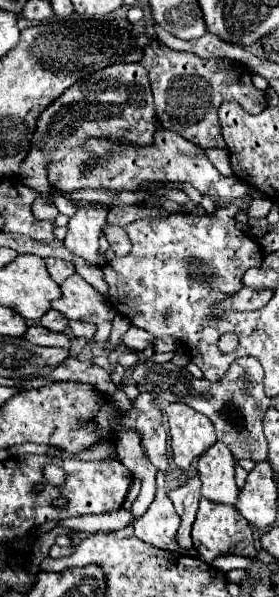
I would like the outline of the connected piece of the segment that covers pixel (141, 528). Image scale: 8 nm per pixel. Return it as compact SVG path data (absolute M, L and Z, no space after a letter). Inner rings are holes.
M158 474L158 492L156 492L154 502L146 510L146 514L137 519L128 515L127 518L131 520L126 523L133 525L136 536L142 542L156 546L156 548L180 552L180 546L176 542L176 530L180 526L180 516L176 514L170 498L164 490L164 478L166 478L166 474Z

